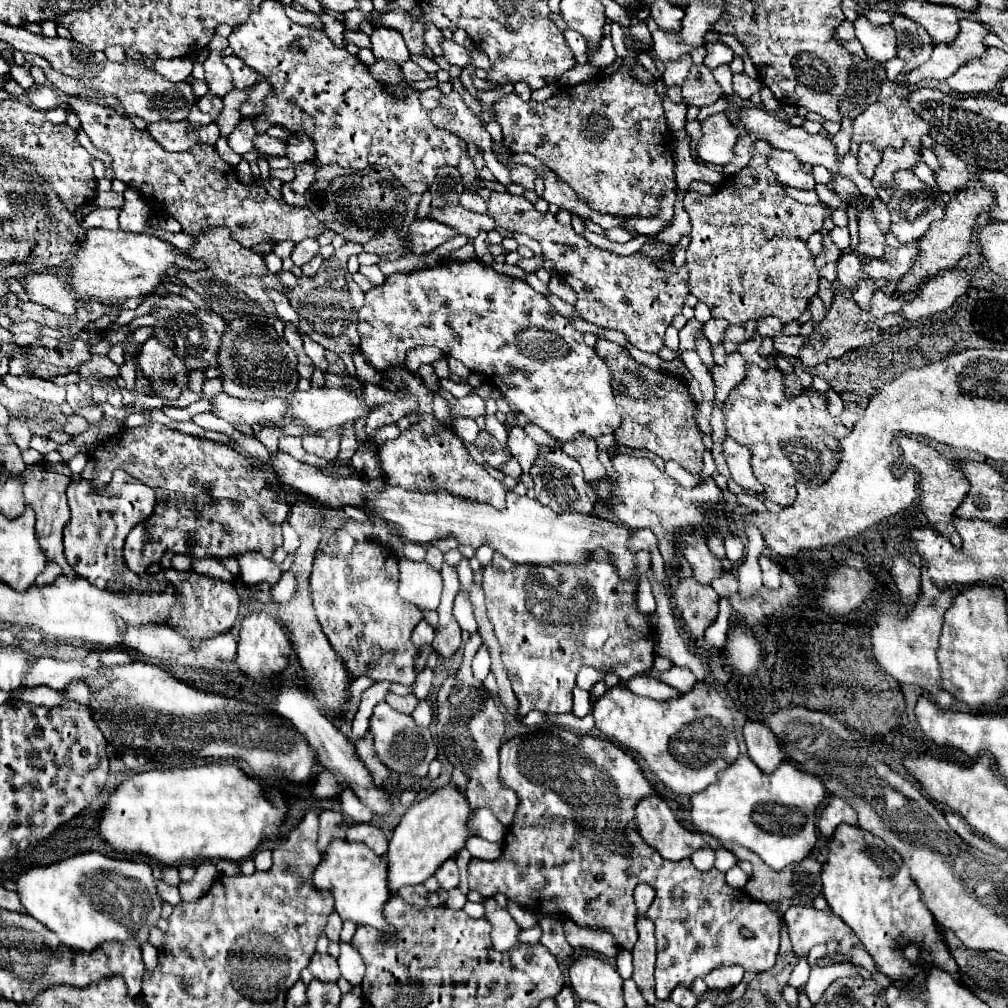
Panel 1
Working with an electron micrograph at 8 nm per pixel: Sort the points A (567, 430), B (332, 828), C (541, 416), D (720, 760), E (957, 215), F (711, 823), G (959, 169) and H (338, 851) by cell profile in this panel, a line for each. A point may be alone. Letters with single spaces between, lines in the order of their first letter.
A C
B
D
E
F
G
H

